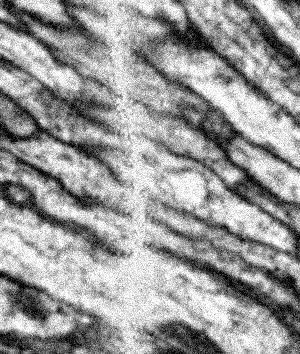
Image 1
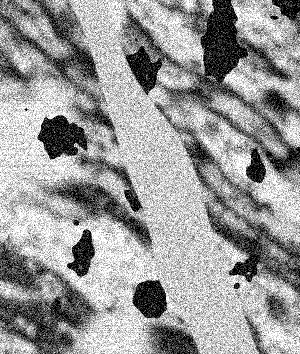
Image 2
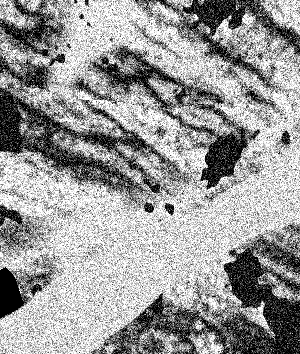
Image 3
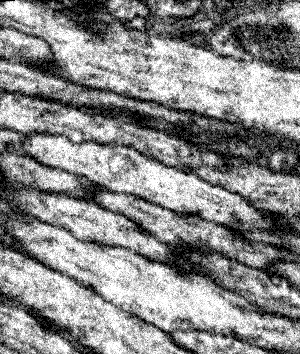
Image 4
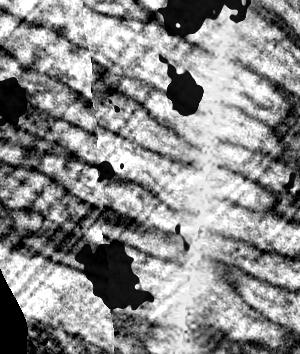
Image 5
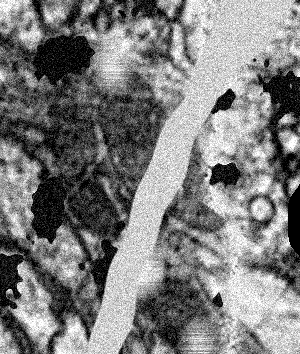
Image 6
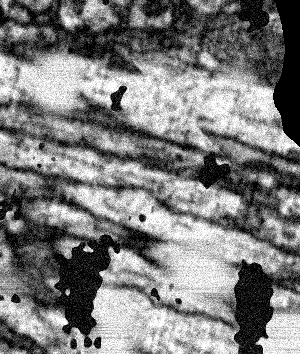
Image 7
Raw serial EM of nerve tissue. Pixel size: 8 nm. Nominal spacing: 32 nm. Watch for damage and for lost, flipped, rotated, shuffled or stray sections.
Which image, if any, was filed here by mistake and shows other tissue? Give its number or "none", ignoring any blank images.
6

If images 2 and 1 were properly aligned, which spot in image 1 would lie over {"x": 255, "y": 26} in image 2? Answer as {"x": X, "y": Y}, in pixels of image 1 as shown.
{"x": 226, "y": 35}

